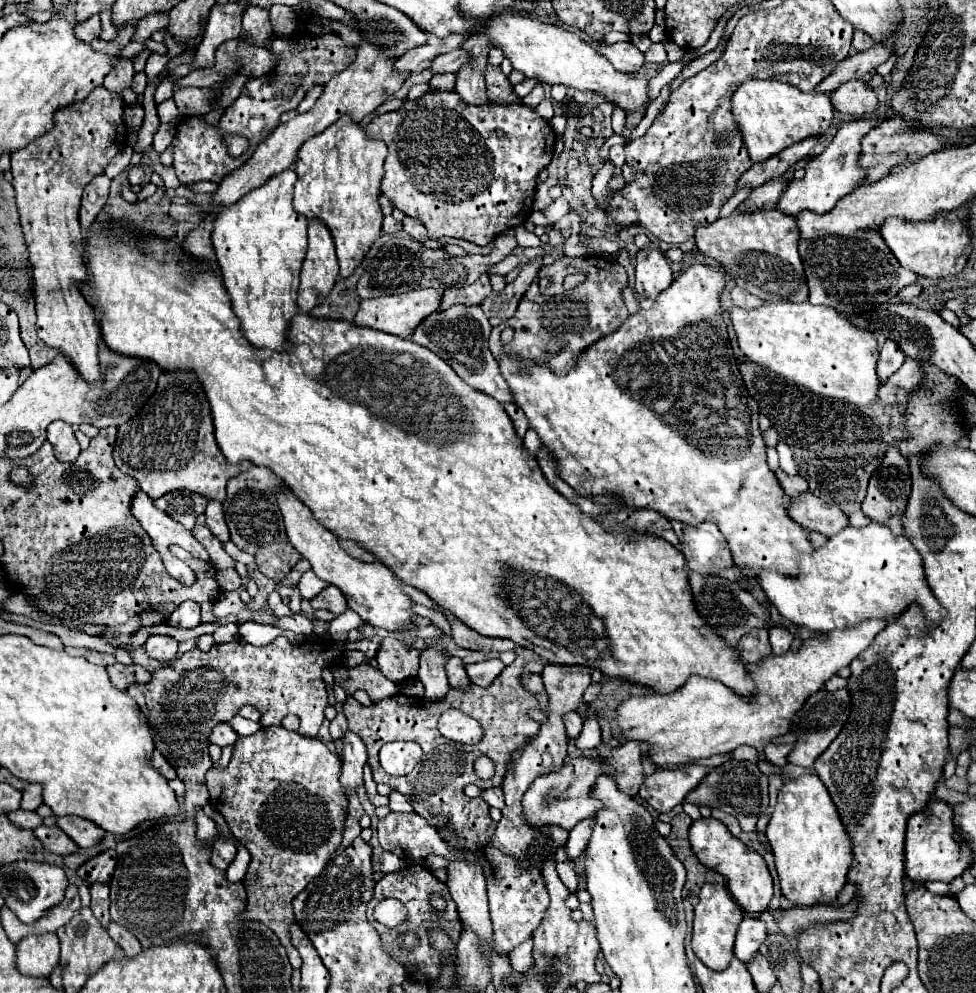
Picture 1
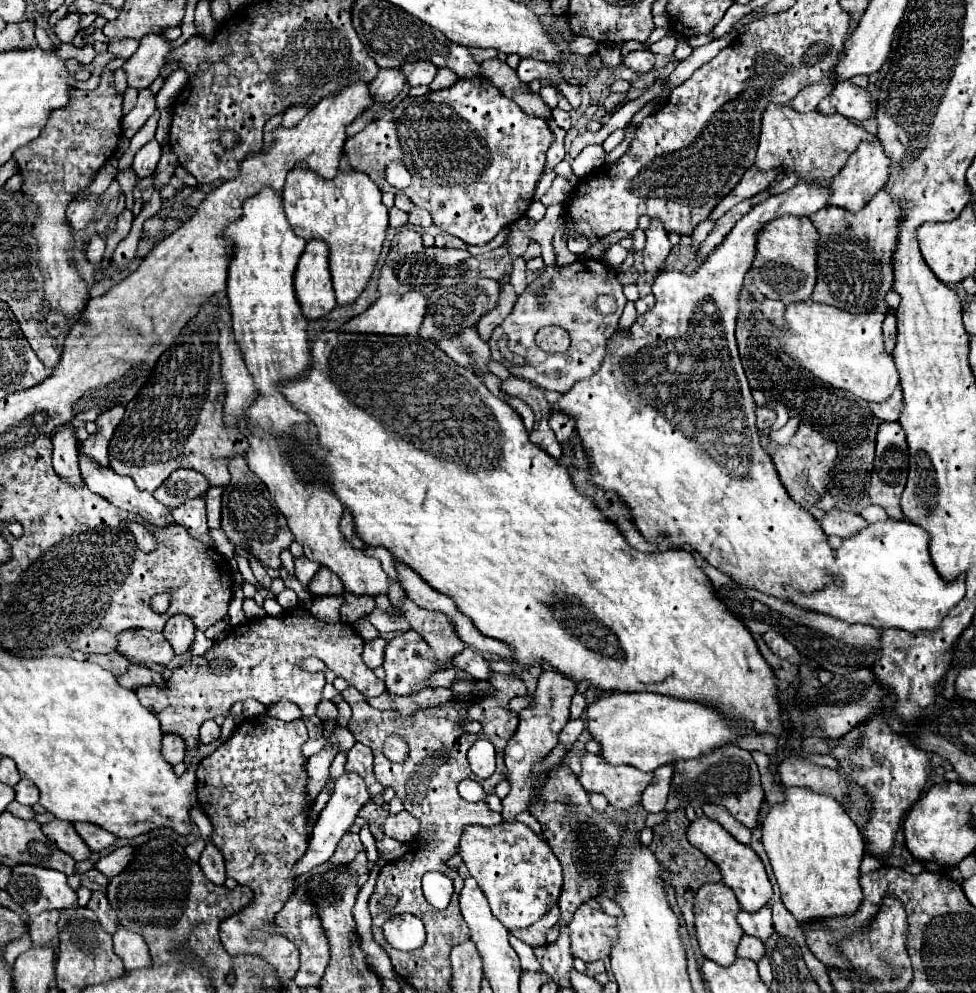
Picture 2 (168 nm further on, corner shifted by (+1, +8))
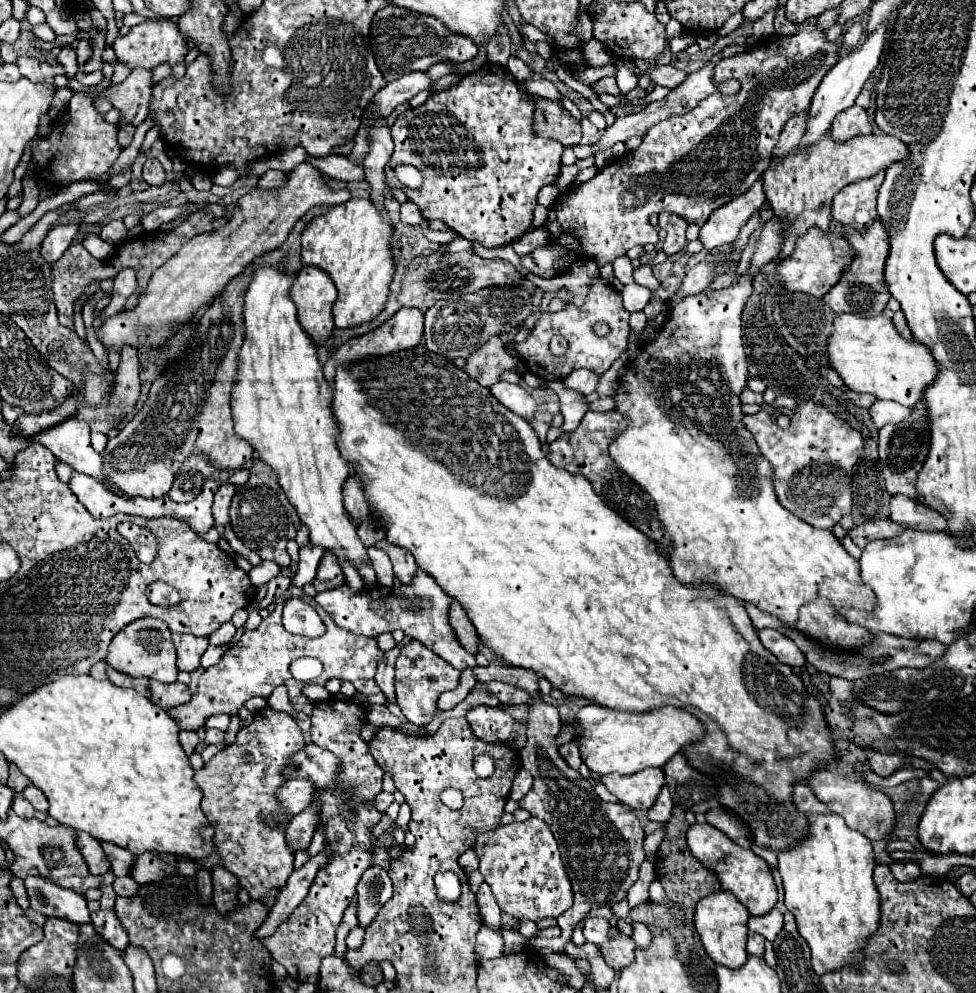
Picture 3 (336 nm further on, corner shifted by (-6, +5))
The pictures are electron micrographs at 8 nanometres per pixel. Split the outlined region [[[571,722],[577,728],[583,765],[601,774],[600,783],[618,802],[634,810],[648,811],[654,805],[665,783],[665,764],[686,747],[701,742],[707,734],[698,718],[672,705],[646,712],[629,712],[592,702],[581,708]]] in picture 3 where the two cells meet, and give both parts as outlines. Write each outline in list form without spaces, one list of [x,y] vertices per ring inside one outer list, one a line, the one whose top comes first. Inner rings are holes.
[[[598,703],[581,708],[572,718],[577,728],[583,765],[590,771],[605,775],[641,772],[644,768],[663,768],[674,755],[707,734],[704,724],[677,706],[664,705],[646,712],[614,710]]]
[[[648,767],[634,774],[610,773],[602,775],[600,783],[606,786],[618,802],[634,810],[650,809],[665,783],[663,768]]]

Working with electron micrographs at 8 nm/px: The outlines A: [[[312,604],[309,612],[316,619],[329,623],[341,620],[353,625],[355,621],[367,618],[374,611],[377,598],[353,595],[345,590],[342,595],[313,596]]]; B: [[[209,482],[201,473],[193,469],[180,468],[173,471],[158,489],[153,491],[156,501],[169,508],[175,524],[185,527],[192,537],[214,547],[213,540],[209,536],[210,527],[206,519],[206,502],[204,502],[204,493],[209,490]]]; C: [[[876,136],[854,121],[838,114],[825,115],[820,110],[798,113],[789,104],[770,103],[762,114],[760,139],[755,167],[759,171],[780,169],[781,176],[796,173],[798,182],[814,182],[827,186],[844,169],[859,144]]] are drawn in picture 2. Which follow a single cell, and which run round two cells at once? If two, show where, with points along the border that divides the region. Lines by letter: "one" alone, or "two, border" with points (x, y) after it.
A: two, border (343, 594), (344, 602), (338, 609), (338, 615), (341, 619)
B: two, border (203, 496), (190, 498), (177, 506), (169, 508)
C: one

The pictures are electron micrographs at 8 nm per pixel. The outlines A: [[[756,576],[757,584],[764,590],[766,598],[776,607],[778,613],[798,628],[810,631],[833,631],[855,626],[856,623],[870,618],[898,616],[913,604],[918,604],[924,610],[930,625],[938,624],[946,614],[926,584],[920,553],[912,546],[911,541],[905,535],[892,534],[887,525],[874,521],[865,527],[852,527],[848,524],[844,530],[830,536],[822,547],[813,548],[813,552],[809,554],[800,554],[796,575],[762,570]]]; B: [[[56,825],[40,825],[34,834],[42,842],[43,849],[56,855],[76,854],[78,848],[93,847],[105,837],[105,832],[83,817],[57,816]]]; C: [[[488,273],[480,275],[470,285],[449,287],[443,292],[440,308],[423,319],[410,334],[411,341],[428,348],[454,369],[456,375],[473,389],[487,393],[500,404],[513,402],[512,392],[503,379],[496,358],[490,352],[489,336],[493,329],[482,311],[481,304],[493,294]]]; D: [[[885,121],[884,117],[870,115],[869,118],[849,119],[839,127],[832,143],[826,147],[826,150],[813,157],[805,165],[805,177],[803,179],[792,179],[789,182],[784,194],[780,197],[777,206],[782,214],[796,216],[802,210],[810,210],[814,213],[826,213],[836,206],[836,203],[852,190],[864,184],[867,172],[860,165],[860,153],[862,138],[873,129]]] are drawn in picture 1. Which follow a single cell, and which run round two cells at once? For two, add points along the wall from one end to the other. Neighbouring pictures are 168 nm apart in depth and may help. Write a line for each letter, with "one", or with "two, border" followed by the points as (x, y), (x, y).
A: one
B: two, border (56, 824), (67, 835), (79, 847)
C: two, border (480, 304), (455, 303), (439, 310)
D: one

